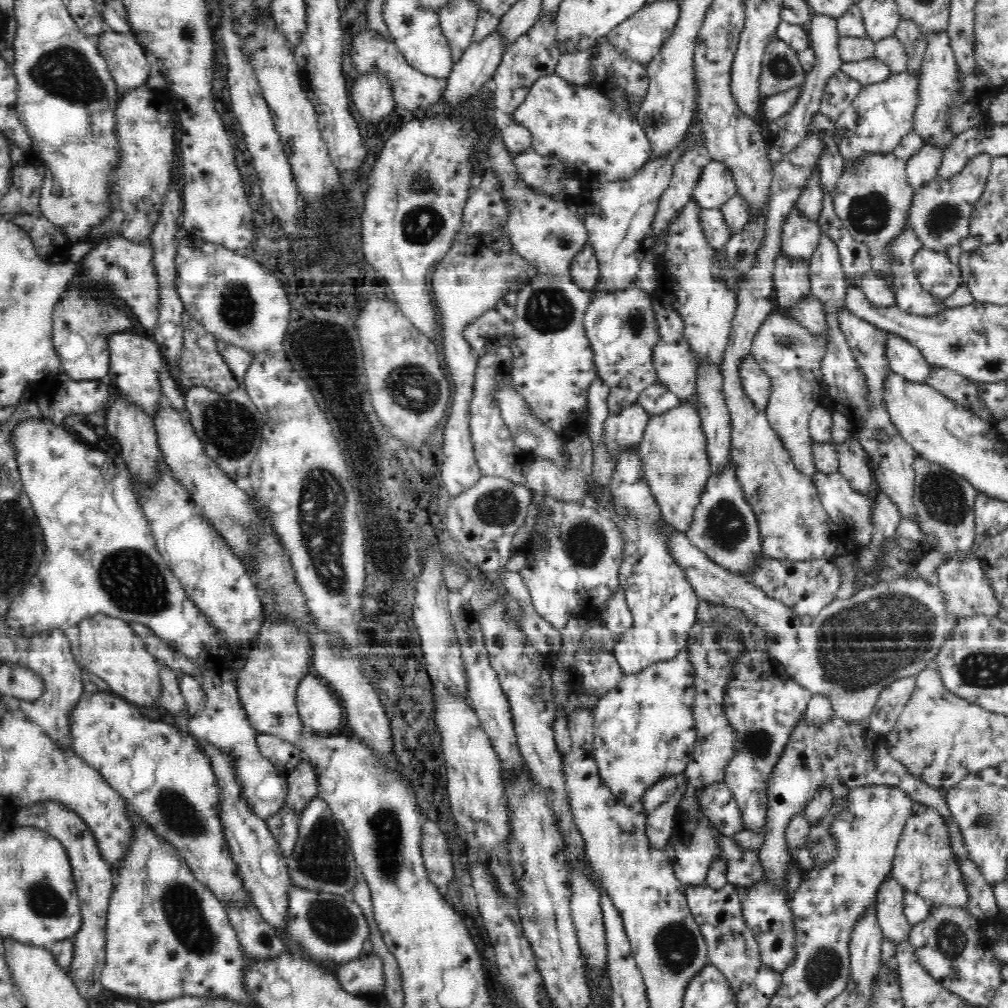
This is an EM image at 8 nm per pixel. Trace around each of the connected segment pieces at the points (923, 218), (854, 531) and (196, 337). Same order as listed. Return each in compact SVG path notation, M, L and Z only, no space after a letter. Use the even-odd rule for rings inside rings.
M981 154L971 160L958 175L943 177L918 189L909 210L908 224L922 248L947 256L952 246L970 238L970 223L978 201L985 194L989 182L992 157Z
M816 470L813 474L813 481L816 485L818 499L830 519L842 528L842 532L846 532L846 536L850 540L854 540L856 544L866 546L873 537L873 526L871 521L871 504L870 498L860 498L860 494L850 490L850 485L846 477L838 470L832 473Z
M184 311L181 319L181 325L184 327L185 347L180 361L180 374L178 374L178 377L174 375L181 389L188 391L196 385L201 385L222 395L236 391L239 386L238 382L232 374L232 370L226 364L226 360L218 353L217 340L214 336L208 333L188 312Z

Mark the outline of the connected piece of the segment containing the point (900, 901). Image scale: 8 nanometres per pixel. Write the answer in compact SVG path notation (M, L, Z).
M890 874L879 886L875 902L875 919L883 936L896 944L909 934L909 925L905 916L905 900L908 896L906 886Z

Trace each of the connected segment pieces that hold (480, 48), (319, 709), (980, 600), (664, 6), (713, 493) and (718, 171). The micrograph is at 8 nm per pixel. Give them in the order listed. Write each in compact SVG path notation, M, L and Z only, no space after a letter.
M498 34L490 36L477 46L468 47L458 64L447 76L443 97L451 104L458 104L482 90L484 82L493 78L502 60L502 43Z
M307 676L297 692L303 724L322 734L331 734L344 724L344 704L324 678Z
M956 557L951 563L948 561L939 568L937 586L943 599L945 612L956 620L975 616L1000 619L1001 612L1006 610L1006 606L996 596L993 580L989 579L985 568L982 568L978 559L960 559L958 561L958 557Z
M649 2L644 8L630 16L629 20L618 24L604 36L604 43L618 55L622 62L636 63L638 66L647 66L652 59L660 54L661 48L669 42L672 30L678 21L678 3Z
M731 456L726 464L718 466L718 472L713 472L706 483L701 502L685 533L706 558L726 571L726 574L734 575L742 582L753 582L753 576L761 571L761 564L768 556L765 556L763 549L758 519L746 499L745 489L738 480L737 464L734 464Z
M710 161L693 190L693 198L704 209L720 209L737 193L730 169L723 162Z

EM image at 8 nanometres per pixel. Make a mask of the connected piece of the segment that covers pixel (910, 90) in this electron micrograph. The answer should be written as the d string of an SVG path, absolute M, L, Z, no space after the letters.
M910 73L890 75L888 79L879 83L865 85L855 101L835 119L835 129L832 132L842 157L843 173L856 172L861 162L870 155L893 154L904 135L912 132L912 114L918 104L918 87L916 77Z

